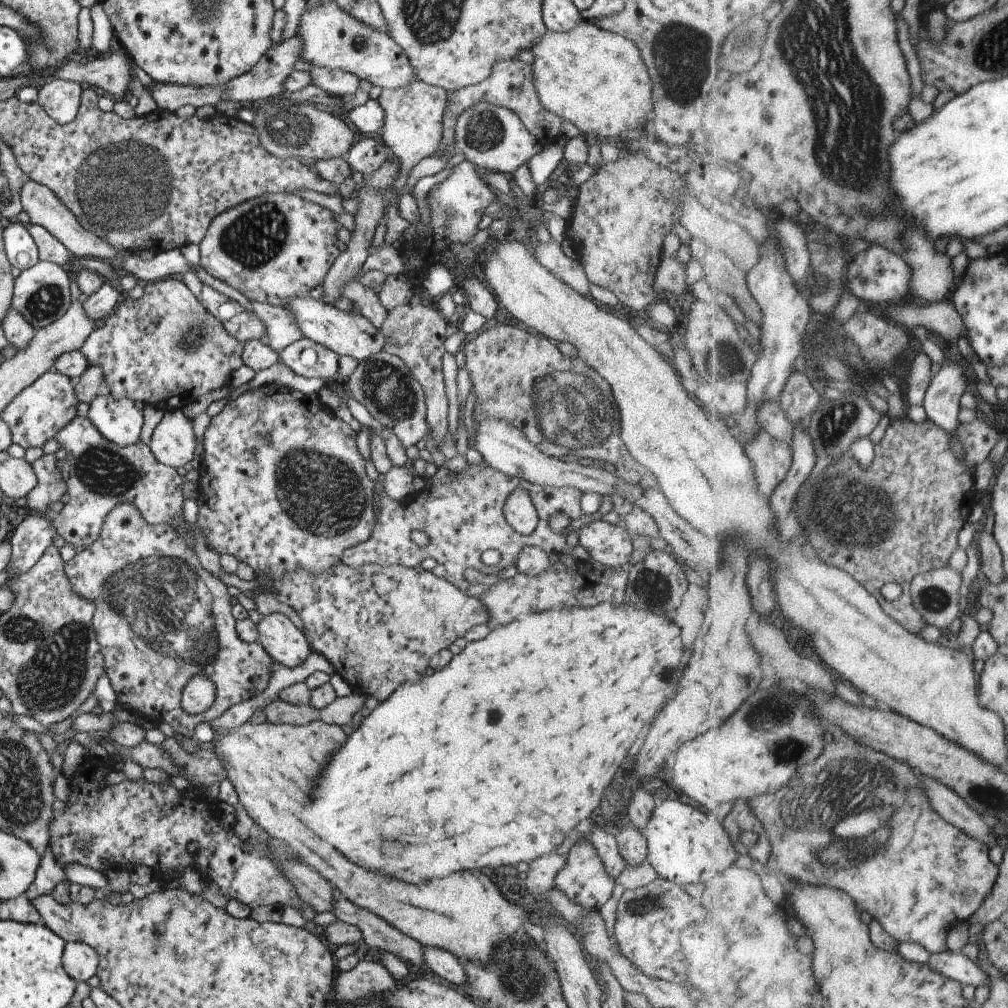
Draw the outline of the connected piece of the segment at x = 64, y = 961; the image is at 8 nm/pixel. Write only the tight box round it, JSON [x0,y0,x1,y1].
[61,942,98,983]

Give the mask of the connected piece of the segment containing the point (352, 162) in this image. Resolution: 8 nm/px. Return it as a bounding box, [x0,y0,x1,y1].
[343,138,385,178]

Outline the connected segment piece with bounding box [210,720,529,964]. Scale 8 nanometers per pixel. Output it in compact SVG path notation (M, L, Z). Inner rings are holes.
M247 720L241 726L213 732L213 748L210 750L227 772L226 779L237 794L238 805L247 812L251 821L269 837L285 842L294 856L321 874L351 904L373 912L421 945L447 948L456 959L462 956L466 960L477 958L479 964L487 960L493 944L505 936L517 936L517 940L527 942L529 938L521 928L527 918L525 912L505 902L493 882L483 874L473 876L469 872L459 872L435 880L435 886L401 884L349 864L341 852L329 848L329 844L315 834L310 820L305 817L308 806L311 806L309 780L313 778L317 782L317 774L329 762L331 754L343 746L345 738L347 736L339 726L324 722L291 726L269 721L250 724Z

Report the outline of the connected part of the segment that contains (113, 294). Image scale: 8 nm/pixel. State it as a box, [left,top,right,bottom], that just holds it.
[81,282,122,323]

